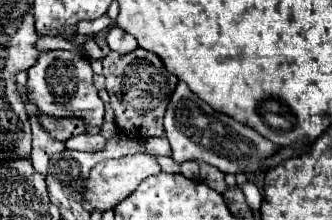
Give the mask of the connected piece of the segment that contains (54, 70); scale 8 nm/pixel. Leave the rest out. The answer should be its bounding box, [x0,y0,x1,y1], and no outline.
[28,50,104,134]

